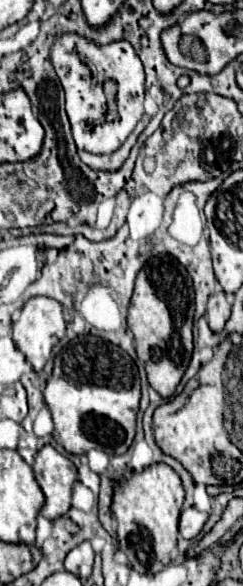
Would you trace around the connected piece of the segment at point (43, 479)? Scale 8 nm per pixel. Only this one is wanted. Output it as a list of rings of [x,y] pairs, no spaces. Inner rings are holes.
[[[47,444],[37,452],[33,472],[45,494],[41,516],[47,520],[65,516],[71,508],[71,488],[77,482],[77,466]]]

